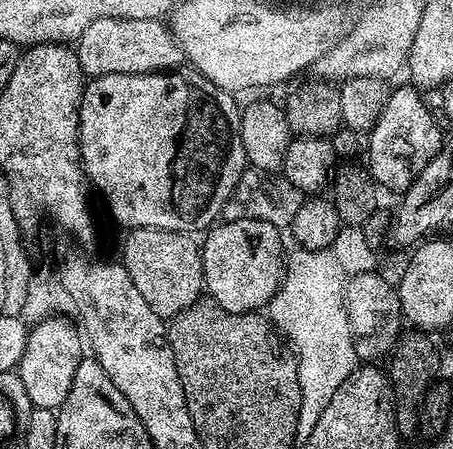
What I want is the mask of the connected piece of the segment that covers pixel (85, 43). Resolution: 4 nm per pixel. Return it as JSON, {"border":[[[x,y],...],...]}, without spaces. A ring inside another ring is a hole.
{"border":[[[105,17],[95,20],[88,25],[77,42],[77,54],[79,64],[84,76],[112,75],[113,73],[125,73],[126,75],[150,75],[163,73],[168,69],[175,69],[178,63],[184,62],[183,50],[175,42],[170,26],[163,19],[118,19],[117,17]]]}

